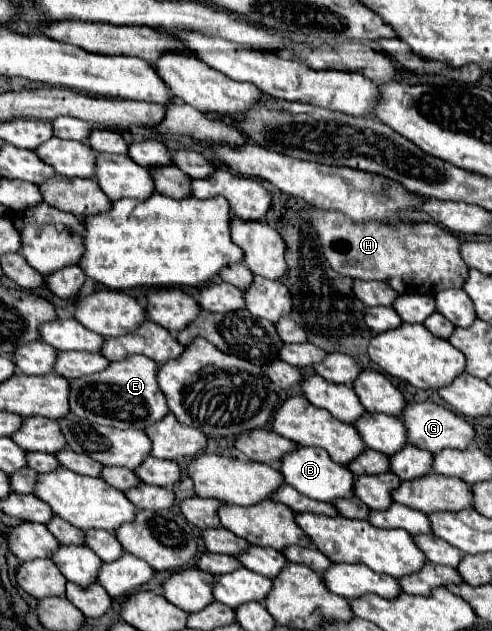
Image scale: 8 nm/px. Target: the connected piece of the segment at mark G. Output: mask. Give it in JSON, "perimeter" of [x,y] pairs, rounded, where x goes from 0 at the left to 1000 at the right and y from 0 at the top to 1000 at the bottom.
{"perimeter":[[[846,637],[846,640],[825,640],[821,650],[809,659],[825,678],[829,688],[829,704],[870,713],[870,716],[894,716],[902,710],[931,710],[943,713],[959,694],[963,694],[963,681],[959,675],[931,656],[923,656],[919,650],[907,650],[894,640],[882,637]]]}

